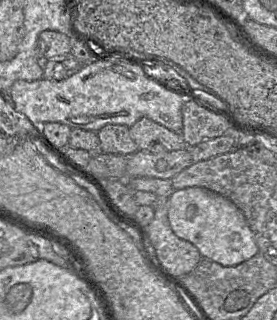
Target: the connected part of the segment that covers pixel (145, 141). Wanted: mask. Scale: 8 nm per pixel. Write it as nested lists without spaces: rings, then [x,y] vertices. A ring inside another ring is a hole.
[[[146,117],[129,127],[129,134],[138,150],[150,153],[177,151],[188,146],[181,133],[170,131]]]

